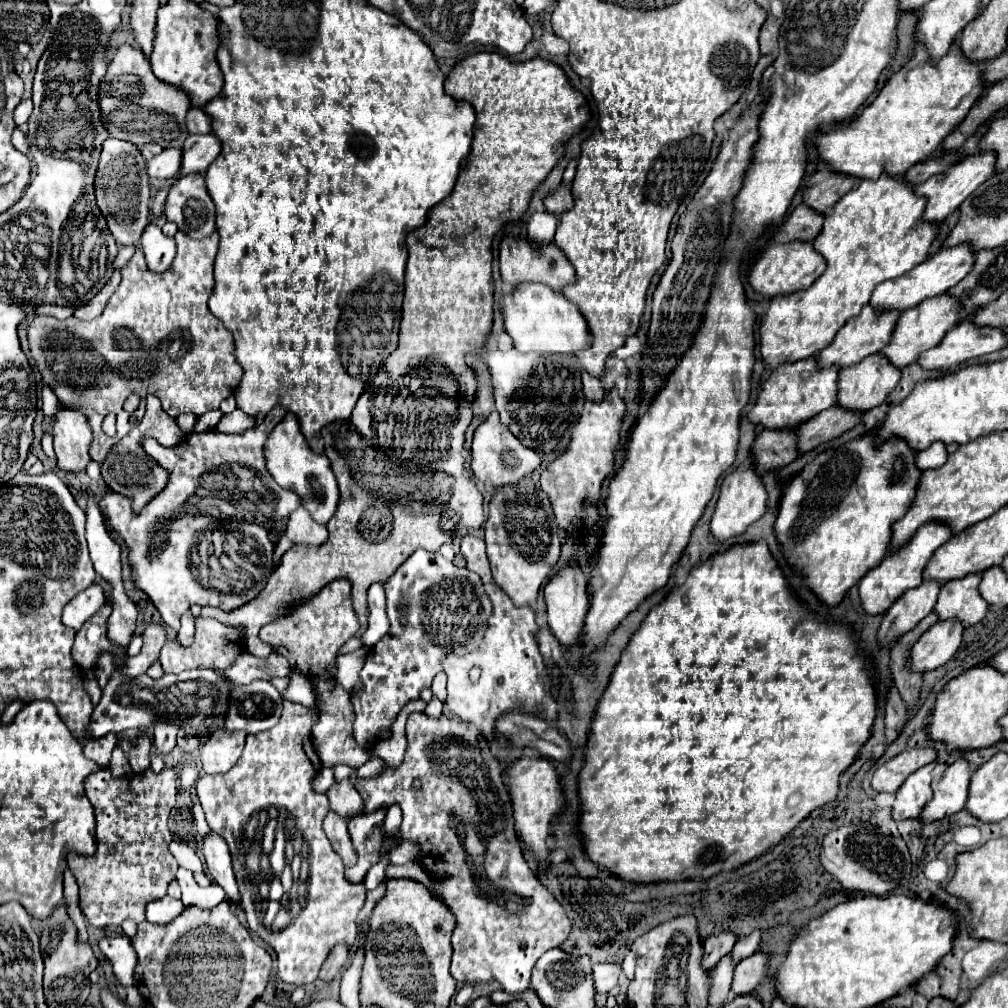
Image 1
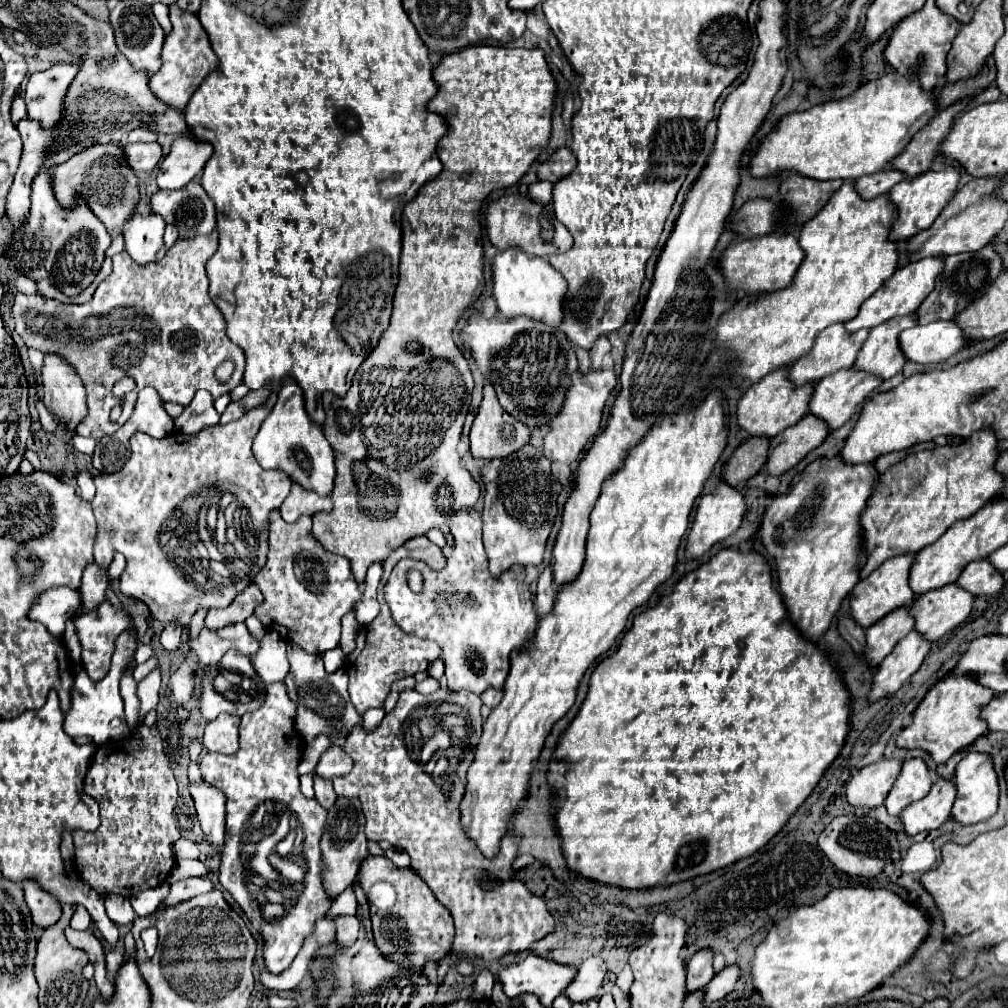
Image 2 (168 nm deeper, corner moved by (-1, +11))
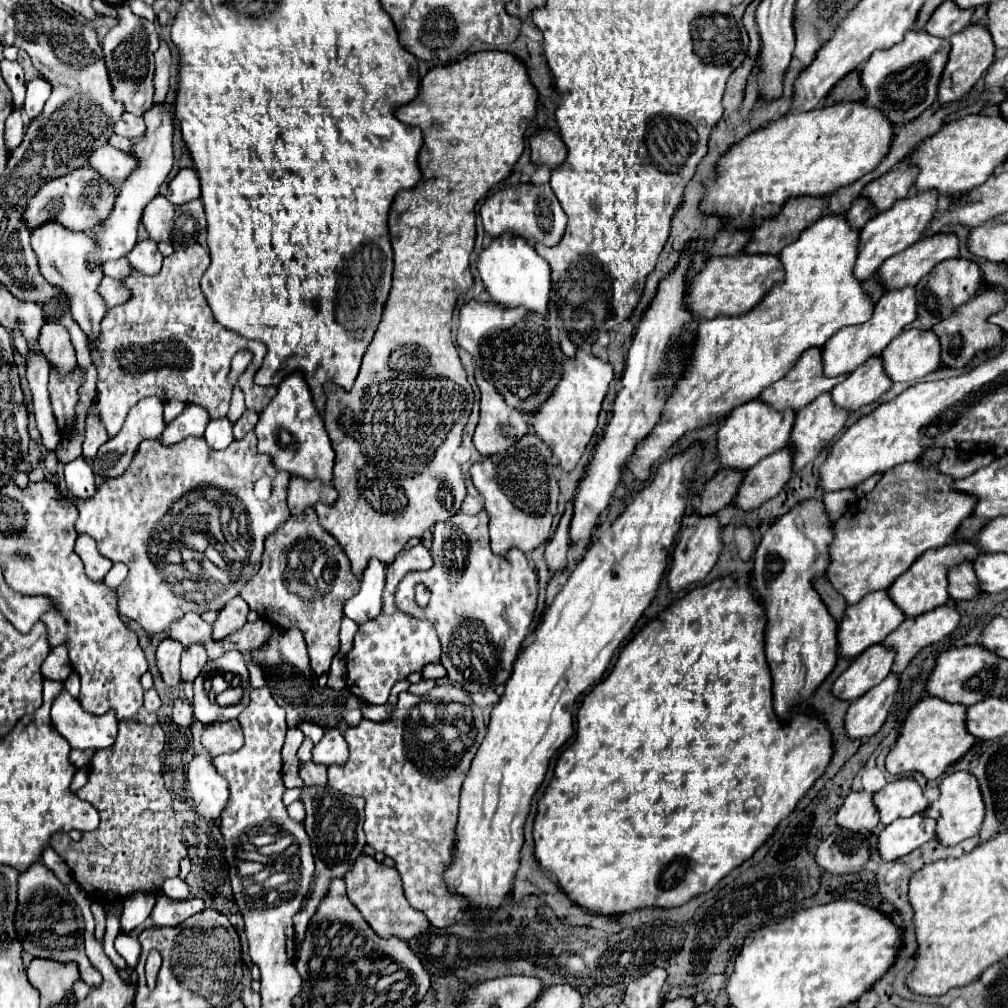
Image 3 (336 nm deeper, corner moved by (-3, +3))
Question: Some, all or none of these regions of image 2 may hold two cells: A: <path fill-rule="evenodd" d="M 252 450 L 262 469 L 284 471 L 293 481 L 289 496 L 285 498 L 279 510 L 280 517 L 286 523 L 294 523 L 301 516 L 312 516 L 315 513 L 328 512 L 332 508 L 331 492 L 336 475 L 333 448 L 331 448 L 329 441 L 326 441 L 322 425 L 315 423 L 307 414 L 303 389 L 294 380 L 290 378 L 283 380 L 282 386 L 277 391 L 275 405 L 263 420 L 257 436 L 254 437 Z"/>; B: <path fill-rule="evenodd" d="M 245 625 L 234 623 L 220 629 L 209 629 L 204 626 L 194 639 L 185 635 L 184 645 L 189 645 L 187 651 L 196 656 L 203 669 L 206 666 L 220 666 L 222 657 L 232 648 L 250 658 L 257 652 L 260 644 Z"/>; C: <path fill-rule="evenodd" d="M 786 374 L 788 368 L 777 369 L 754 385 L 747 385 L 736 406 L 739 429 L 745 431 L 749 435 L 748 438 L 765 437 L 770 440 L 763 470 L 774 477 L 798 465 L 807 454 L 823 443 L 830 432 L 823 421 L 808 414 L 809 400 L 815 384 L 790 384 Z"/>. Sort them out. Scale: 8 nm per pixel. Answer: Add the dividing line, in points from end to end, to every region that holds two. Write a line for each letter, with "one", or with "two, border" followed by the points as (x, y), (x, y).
A: two, border (293, 482), (295, 481), (304, 488), (314, 490), (321, 495), (328, 494), (330, 496)
B: one
C: two, border (807, 414), (788, 426), (769, 439)

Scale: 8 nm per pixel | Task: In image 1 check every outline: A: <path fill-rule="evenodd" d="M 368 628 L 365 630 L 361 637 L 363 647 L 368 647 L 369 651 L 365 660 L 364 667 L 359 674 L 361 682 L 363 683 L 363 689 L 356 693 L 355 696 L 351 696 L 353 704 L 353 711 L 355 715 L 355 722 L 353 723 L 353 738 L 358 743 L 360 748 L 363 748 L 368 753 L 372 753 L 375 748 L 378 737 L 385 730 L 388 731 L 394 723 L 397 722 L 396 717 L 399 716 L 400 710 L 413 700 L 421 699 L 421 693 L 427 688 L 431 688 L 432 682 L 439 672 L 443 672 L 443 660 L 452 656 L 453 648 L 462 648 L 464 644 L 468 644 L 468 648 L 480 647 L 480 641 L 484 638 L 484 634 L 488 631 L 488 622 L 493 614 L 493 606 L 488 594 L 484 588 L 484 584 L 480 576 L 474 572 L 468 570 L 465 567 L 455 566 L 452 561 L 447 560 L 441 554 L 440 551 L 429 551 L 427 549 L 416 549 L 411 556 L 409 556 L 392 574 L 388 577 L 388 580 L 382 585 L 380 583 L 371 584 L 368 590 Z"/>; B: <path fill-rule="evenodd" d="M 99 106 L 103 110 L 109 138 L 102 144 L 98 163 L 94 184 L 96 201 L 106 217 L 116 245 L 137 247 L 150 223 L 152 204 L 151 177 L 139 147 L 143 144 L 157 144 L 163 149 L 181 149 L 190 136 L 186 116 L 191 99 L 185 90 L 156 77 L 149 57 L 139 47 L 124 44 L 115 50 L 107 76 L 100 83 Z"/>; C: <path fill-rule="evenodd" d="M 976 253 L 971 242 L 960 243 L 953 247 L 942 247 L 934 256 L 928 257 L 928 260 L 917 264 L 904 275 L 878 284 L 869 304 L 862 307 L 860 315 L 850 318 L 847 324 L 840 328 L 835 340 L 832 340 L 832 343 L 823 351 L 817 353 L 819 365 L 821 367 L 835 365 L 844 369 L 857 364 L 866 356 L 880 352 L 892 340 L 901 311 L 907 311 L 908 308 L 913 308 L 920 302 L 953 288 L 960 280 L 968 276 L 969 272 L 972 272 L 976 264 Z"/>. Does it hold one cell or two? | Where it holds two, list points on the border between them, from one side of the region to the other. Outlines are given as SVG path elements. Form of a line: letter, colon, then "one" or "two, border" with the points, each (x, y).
A: two, border (383, 584), (385, 612), (389, 621), (389, 627), (384, 635), (369, 649)
B: two, border (109, 137), (115, 136), (126, 139), (139, 146)
C: two, border (869, 304), (877, 310), (900, 311)

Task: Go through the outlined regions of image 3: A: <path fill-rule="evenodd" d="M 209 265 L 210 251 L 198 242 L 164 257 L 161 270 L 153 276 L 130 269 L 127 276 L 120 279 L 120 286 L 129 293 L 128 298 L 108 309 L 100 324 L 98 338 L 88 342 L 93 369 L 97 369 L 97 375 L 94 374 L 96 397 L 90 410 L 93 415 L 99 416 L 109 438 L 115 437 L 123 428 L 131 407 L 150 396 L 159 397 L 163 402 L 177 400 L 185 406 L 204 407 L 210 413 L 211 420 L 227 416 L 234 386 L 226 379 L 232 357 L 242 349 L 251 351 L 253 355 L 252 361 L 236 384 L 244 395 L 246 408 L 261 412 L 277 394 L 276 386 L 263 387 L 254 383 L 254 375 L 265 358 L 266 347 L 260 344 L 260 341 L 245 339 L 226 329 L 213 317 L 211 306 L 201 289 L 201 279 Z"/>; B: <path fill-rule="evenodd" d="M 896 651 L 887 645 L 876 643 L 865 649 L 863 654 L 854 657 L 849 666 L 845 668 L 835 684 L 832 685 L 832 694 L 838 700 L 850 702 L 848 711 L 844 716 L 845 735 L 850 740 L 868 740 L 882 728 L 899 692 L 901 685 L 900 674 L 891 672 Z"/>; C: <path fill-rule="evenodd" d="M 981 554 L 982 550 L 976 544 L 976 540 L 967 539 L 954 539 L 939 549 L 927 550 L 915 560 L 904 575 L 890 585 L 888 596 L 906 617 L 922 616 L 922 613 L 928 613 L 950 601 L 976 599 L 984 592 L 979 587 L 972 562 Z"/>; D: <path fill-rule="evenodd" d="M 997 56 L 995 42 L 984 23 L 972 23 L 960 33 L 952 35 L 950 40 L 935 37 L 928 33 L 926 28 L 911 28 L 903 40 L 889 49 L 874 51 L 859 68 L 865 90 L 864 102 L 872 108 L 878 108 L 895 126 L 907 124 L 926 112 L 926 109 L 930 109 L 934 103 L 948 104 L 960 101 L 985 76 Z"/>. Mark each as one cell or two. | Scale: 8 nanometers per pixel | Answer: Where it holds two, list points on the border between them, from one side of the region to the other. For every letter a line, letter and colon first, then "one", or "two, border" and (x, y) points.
A: one
B: two, border (890, 672), (866, 693), (850, 702)
C: two, border (971, 563), (961, 561), (948, 572), (947, 590), (951, 600)
D: two, border (950, 40), (950, 50), (939, 81), (936, 102)

